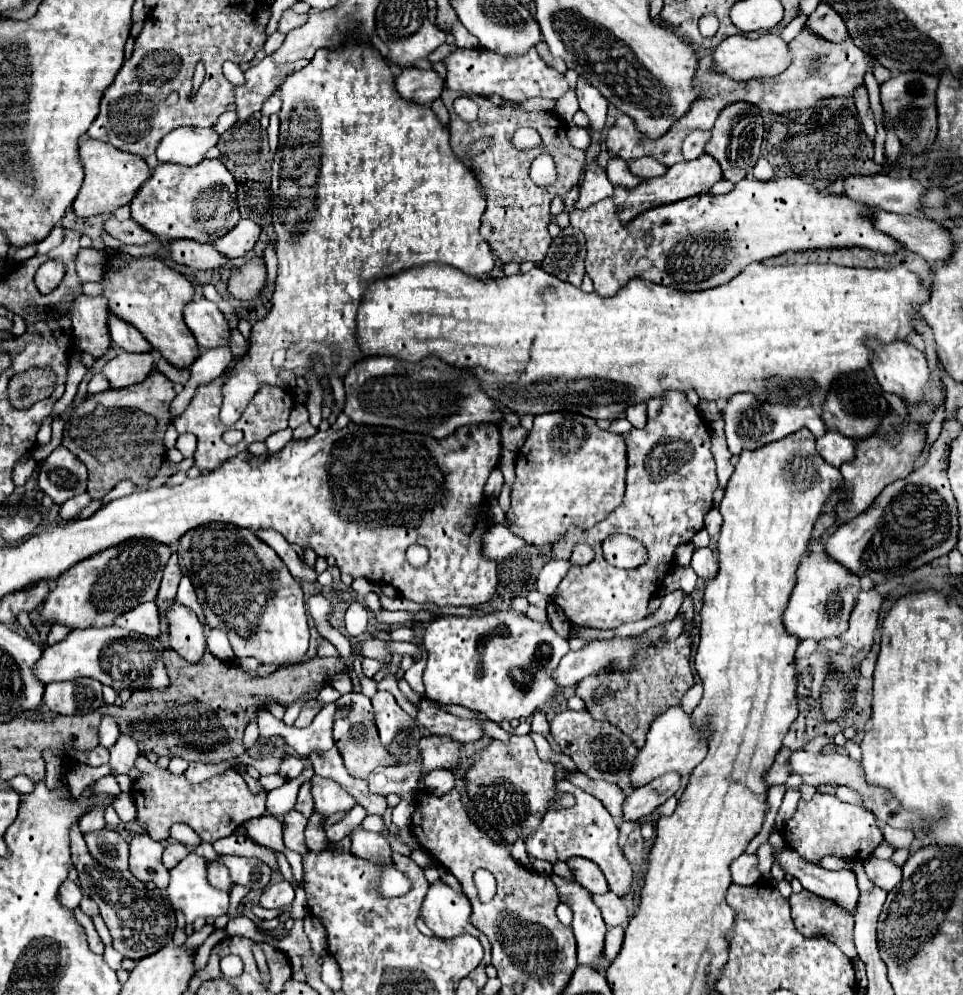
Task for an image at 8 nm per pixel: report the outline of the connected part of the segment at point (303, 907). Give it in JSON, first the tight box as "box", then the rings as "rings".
{"box":[284,886,308,930],"rings":[[[294,886],[295,889],[295,898],[292,902],[292,912],[290,917],[287,921],[284,922],[284,928],[286,930],[290,930],[294,922],[298,919],[303,919],[308,914],[308,906],[307,906],[307,899],[306,893],[304,888],[301,886]]]}

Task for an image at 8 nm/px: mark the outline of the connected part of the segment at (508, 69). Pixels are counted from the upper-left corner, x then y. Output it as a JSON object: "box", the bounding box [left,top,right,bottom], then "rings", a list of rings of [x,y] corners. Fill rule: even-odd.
{"box":[442,49,570,103],"rings":[[[454,49],[442,63],[446,65],[446,89],[462,91],[468,95],[500,95],[502,99],[514,103],[530,97],[544,97],[556,101],[570,89],[564,75],[548,67],[536,49],[530,49],[520,57],[502,57],[486,49]]]}

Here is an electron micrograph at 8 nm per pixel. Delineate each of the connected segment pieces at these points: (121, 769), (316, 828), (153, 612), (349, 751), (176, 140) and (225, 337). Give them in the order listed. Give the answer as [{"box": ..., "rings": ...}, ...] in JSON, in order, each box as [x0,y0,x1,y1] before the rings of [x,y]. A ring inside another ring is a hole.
[{"box":[110,735,140,775],"rings":[[[120,735],[118,743],[114,743],[114,747],[110,747],[112,775],[128,773],[134,767],[134,761],[138,755],[140,755],[140,751],[138,751],[138,745],[134,743],[134,739],[130,739],[130,735]]]},{"box":[306,811,328,853],"rings":[[[316,811],[310,815],[308,819],[308,827],[306,827],[306,845],[310,851],[314,853],[320,853],[322,849],[326,849],[328,845],[328,840],[325,835],[324,826],[322,822],[326,817],[318,815]]]},{"box":[114,601,160,637],"rings":[[[154,601],[142,603],[142,607],[134,607],[134,611],[128,611],[126,615],[118,615],[114,625],[136,631],[140,635],[158,637],[160,635],[160,615]]]},{"box":[334,691,398,779],"rings":[[[352,691],[352,693],[342,695],[336,701],[336,705],[338,705],[338,711],[336,711],[336,721],[334,721],[334,741],[336,741],[336,747],[342,751],[352,777],[366,779],[376,767],[394,765],[398,761],[394,759],[394,755],[386,753],[386,749],[382,747],[378,739],[378,731],[374,725],[374,709],[366,695]]]},{"box":[156,127,220,167],"rings":[[[178,127],[170,131],[156,149],[156,157],[162,163],[178,163],[194,167],[206,159],[206,151],[218,143],[220,135],[214,129]]]},{"box":[184,285,230,349],"rings":[[[196,285],[196,297],[186,305],[184,319],[202,349],[230,345],[230,327],[218,305],[202,297],[202,287]]]}]

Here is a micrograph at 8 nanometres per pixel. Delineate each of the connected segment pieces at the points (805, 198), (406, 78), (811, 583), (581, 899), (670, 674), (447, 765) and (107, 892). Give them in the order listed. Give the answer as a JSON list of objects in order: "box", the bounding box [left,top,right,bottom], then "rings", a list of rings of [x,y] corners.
[{"box":[570,177,902,297],"rings":[[[784,177],[774,181],[756,181],[742,179],[736,183],[734,191],[728,195],[702,193],[690,199],[682,199],[670,205],[660,205],[650,211],[640,213],[626,227],[618,221],[616,207],[612,197],[594,203],[584,211],[570,213],[570,225],[578,227],[586,237],[586,273],[594,283],[594,291],[600,297],[612,297],[624,283],[632,277],[642,277],[658,285],[670,285],[680,291],[702,291],[728,283],[734,279],[746,265],[754,261],[764,261],[768,257],[786,253],[786,251],[804,251],[804,249],[828,249],[828,247],[864,247],[880,253],[896,253],[902,249],[898,241],[880,233],[872,219],[866,215],[872,207],[856,203],[846,195],[820,193],[812,185],[796,177]]]},{"box":[396,69,444,103],"rings":[[[404,69],[396,79],[398,93],[414,103],[432,103],[442,95],[444,79],[434,69]]]},{"box":[784,487,860,639],"rings":[[[842,487],[834,493],[834,499],[826,503],[826,511],[818,517],[818,523],[814,525],[814,539],[810,543],[810,551],[806,551],[806,557],[802,557],[802,563],[796,573],[796,587],[790,595],[790,603],[784,613],[784,627],[788,633],[796,635],[798,639],[826,639],[826,637],[838,637],[846,631],[850,613],[854,611],[854,603],[860,591],[860,577],[852,571],[846,571],[840,563],[832,563],[832,559],[826,559],[826,537],[838,527],[834,519],[834,507],[842,501]]]},{"box":[550,873,606,967],"rings":[[[554,873],[550,875],[550,879],[554,879],[554,885],[558,887],[560,901],[570,905],[574,913],[572,931],[578,945],[578,963],[596,967],[604,951],[606,923],[598,907],[592,903],[592,895],[584,887],[580,887],[576,881],[568,881]]]},{"box":[576,595,694,749],"rings":[[[686,595],[680,613],[684,617],[684,633],[678,639],[660,641],[662,635],[658,635],[658,631],[648,629],[640,637],[642,647],[638,647],[638,667],[632,667],[630,671],[600,671],[598,675],[582,679],[582,683],[578,683],[576,687],[576,695],[586,703],[586,711],[596,721],[614,723],[614,727],[630,735],[630,739],[638,749],[642,749],[646,743],[650,723],[658,715],[674,707],[674,703],[680,703],[682,695],[694,685],[690,667],[690,653],[692,653],[690,627],[694,623],[694,601],[690,595]]]},{"box":[418,735,462,777],"rings":[[[428,735],[418,741],[420,757],[422,757],[422,777],[426,777],[434,769],[456,769],[460,765],[460,749],[462,743],[452,737]]]},{"box":[70,825,176,961],"rings":[[[76,825],[70,831],[70,839],[72,839],[72,861],[78,871],[78,883],[82,881],[80,883],[82,891],[90,895],[100,907],[100,915],[104,917],[104,923],[112,935],[114,949],[126,959],[140,961],[142,957],[156,953],[164,945],[168,945],[176,929],[174,907],[170,907],[168,899],[164,895],[148,891],[146,883],[134,879],[128,871],[110,871],[100,867],[100,863],[96,863],[88,855],[88,847]]]}]

